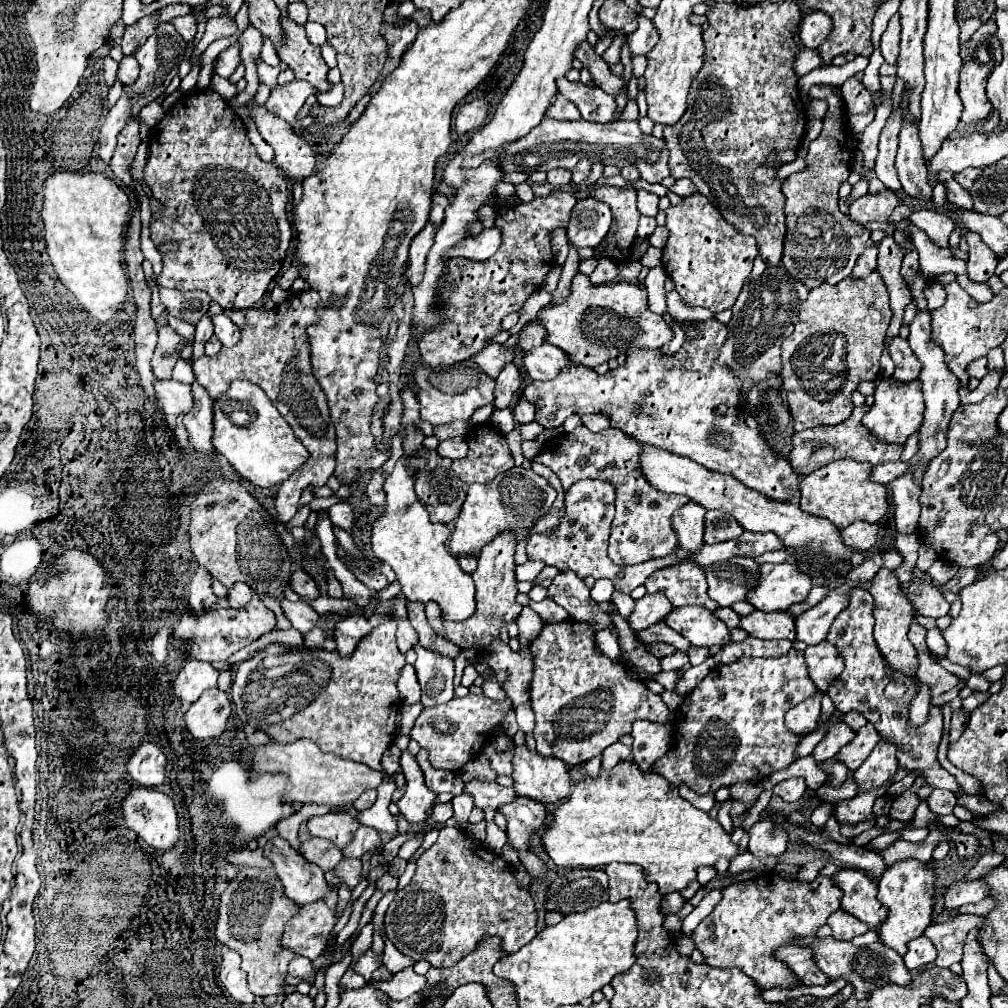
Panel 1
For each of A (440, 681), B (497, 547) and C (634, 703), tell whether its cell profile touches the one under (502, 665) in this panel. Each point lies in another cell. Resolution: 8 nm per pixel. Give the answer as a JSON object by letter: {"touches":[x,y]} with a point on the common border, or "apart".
{"A":"apart","B":{"touches":[490,643]},"C":{"touches":[531,673]}}

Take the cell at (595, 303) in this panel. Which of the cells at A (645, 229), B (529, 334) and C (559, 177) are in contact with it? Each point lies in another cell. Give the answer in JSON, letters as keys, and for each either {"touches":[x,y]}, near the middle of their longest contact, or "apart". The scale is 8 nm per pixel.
{"A":"apart","B":{"touches":[543,327]},"C":"apart"}

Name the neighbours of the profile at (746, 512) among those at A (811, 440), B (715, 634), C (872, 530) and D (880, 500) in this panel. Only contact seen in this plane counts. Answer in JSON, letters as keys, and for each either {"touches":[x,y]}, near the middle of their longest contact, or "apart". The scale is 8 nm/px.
{"A":"apart","B":"apart","C":{"touches":[844,543]},"D":{"touches":[818,516]}}

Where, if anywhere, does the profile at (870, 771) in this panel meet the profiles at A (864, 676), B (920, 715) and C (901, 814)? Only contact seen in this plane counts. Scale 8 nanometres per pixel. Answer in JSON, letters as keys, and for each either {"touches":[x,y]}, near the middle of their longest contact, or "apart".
{"A":{"touches":[895,752]},"B":"apart","C":"apart"}

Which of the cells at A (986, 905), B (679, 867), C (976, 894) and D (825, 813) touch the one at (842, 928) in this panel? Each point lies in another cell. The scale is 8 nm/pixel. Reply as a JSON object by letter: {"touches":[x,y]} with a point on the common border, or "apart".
{"A":"apart","B":"apart","C":"apart","D":"apart"}

